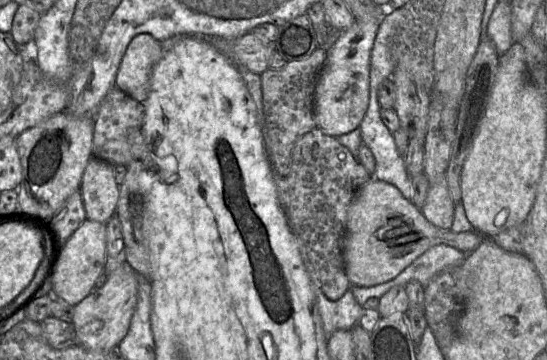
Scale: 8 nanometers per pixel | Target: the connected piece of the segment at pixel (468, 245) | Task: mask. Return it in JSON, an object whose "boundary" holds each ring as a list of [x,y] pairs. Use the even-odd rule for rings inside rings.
{"boundary":[[[370,178],[356,191],[348,207],[343,261],[351,285],[370,287],[396,278],[431,246],[447,244],[470,253],[485,241],[492,240],[476,231],[455,233],[434,226],[394,185]]]}

